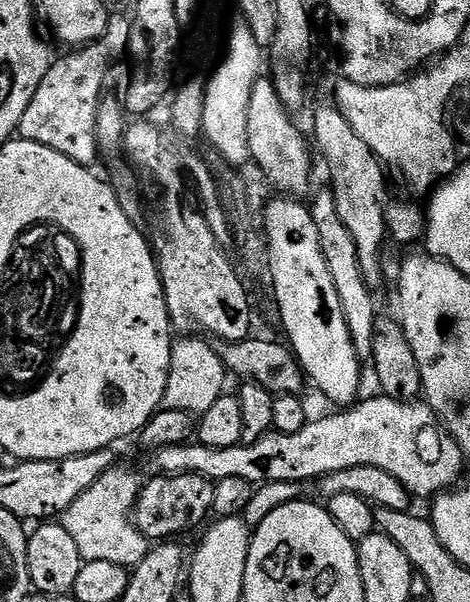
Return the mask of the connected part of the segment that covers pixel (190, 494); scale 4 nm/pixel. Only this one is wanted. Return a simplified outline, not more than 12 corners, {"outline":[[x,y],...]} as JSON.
{"outline":[[188,473],[142,484],[133,521],[150,542],[200,530],[214,482]]}

